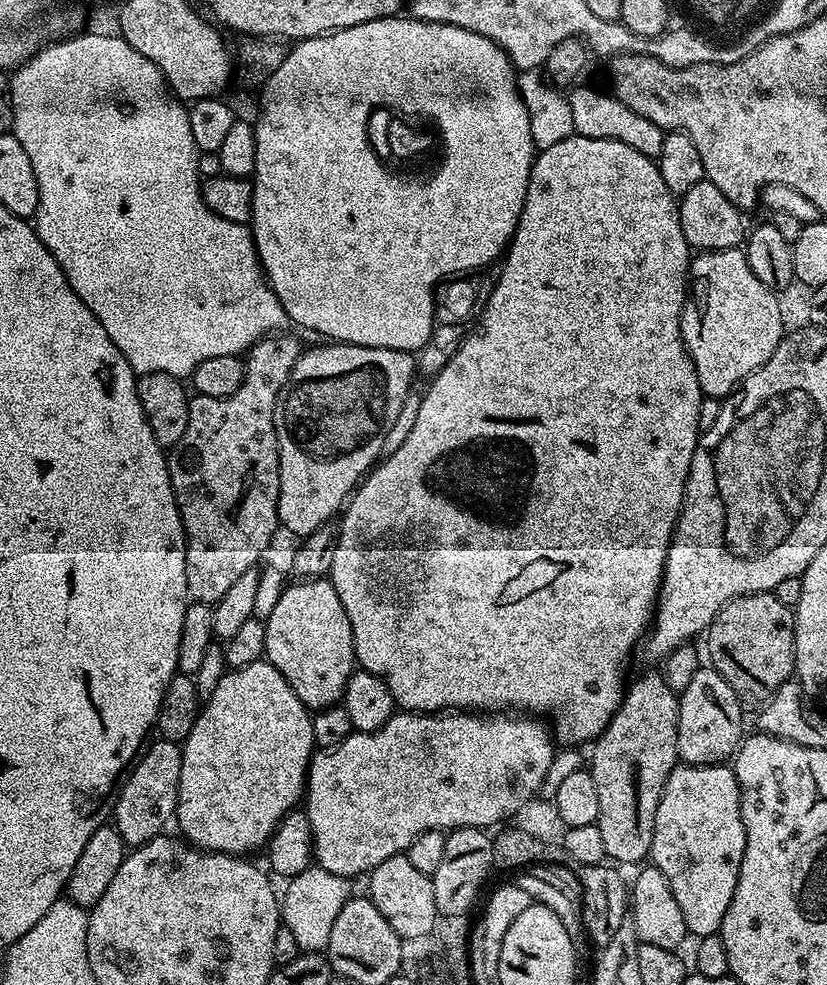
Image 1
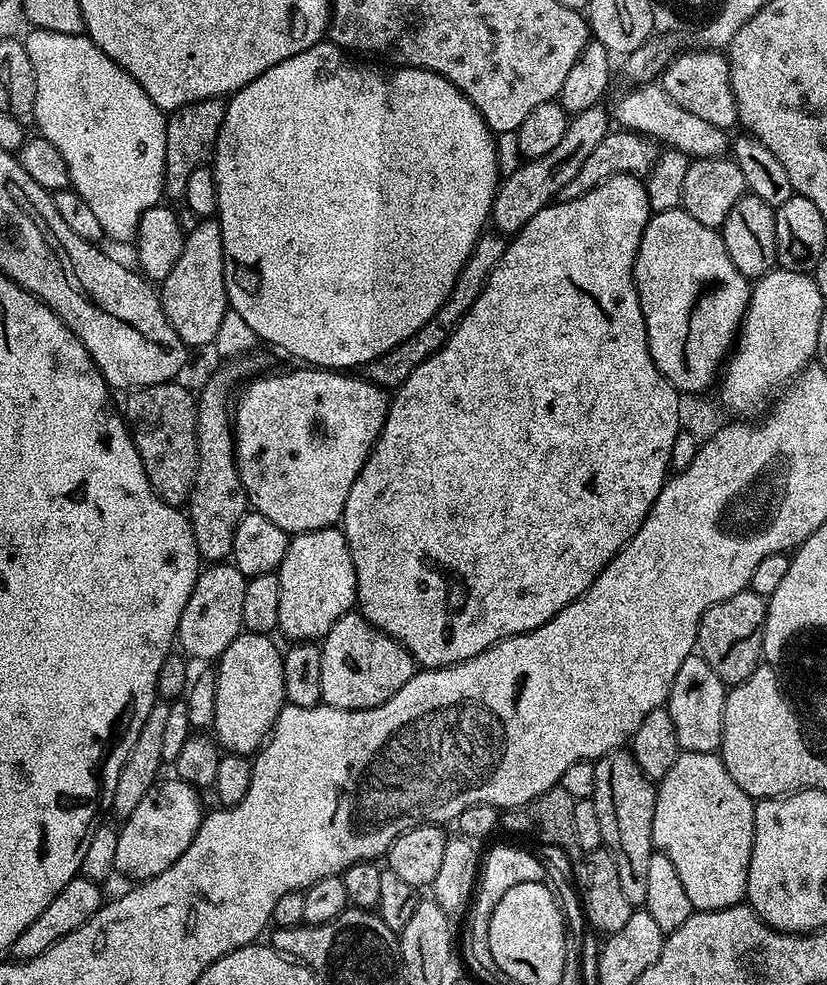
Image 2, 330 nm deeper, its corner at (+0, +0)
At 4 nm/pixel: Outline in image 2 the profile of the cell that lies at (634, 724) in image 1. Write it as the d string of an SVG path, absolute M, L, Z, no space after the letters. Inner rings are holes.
M617 750L608 752L595 761L594 770L594 810L598 810L598 823L602 826L603 847L611 852L618 862L618 878L622 882L622 891L633 906L643 905L646 898L646 874L650 867L650 857L654 851L652 846L652 823L654 822L654 806L656 805L656 784L638 766L631 751Z

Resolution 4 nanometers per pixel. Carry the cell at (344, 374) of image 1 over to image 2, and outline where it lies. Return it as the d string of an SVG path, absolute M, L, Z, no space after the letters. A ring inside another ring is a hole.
M296 366L293 372L276 372L273 376L260 376L252 380L239 392L234 400L234 439L236 442L236 469L240 475L240 481L244 492L248 496L249 505L255 511L261 512L274 526L278 526L283 532L295 534L309 532L310 530L322 530L339 525L344 518L346 498L350 498L350 486L358 478L362 466L367 462L372 447L376 445L376 439L380 436L382 426L388 417L388 405L390 396L385 389L378 384L373 384L367 378L361 378L356 374L345 374L340 370L325 370L311 366Z

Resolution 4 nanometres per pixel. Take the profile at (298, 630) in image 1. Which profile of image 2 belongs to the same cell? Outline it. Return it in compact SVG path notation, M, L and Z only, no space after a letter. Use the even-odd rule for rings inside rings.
M339 527L295 533L289 539L286 558L282 558L278 575L282 586L278 632L289 636L289 641L323 641L334 622L353 611L356 604L356 571L350 546Z

